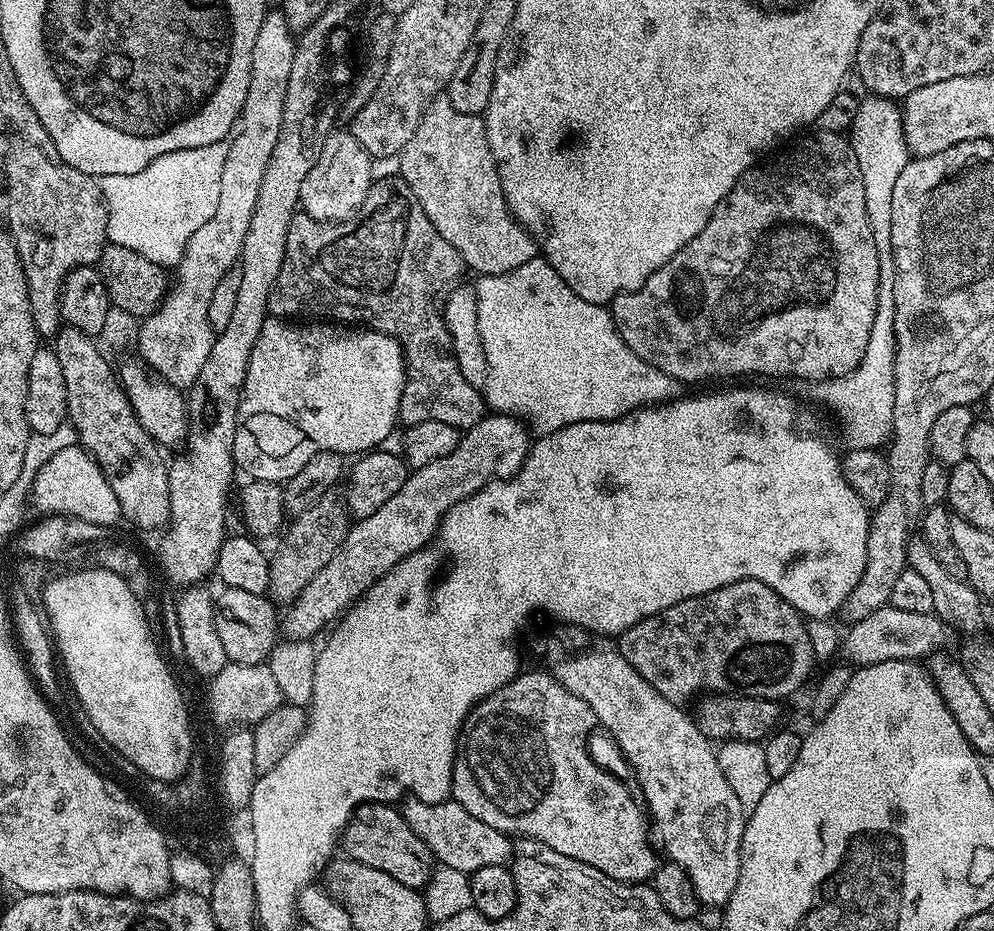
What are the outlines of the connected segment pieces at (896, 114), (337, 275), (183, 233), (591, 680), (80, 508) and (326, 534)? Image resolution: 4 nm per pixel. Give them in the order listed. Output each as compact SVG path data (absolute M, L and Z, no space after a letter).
M868 96L866 98L857 105L850 129L850 143L862 173L870 228L874 233L876 244L882 250L890 246L890 215L894 185L907 166L910 153L908 144L905 142L903 113L899 105L889 97Z
M380 178L373 183L371 190L362 202L360 211L356 213L353 219L343 222L329 222L315 220L306 214L297 214L292 217L290 230L286 234L286 254L282 262L282 270L278 274L278 282L274 282L274 290L270 294L268 310L276 318L323 318L328 322L343 322L348 326L356 325L372 328L376 332L392 336L400 343L400 349L404 351L404 366L406 369L398 417L399 423L407 426L418 422L446 422L446 426L467 430L484 419L486 401L481 389L470 386L470 382L466 382L466 378L462 378L462 370L458 366L456 355L452 353L452 339L444 324L443 313L448 295L461 283L460 275L463 272L466 272L464 260L458 254L458 250L454 250L454 246L450 246L450 242L446 242L446 238L442 238L442 234L438 234L438 230L434 230L434 222L430 222L430 218L426 218L426 210L422 210L422 202L418 202L414 190L410 190L410 186L402 179Z
M228 140L210 142L208 146L174 150L170 154L162 154L162 158L154 158L146 170L138 170L138 174L110 174L99 177L100 189L108 207L108 238L111 243L126 246L142 258L150 258L150 262L161 266L175 266L186 250L186 242L198 230L198 226L206 226L210 218L214 218L214 210L218 210L218 194L222 194L222 166L226 166Z
M585 650L575 654L568 654L554 669L556 681L570 694L578 694L590 706L596 715L597 725L605 728L616 739L622 755L628 759L630 767L636 771L636 780L640 783L639 795L644 795L647 815L654 825L654 832L660 835L659 847L671 863L682 866L694 886L696 896L705 909L723 909L734 894L734 886L738 886L740 873L740 847L742 834L746 823L746 813L739 805L737 795L730 788L730 783L723 777L719 769L717 749L713 741L698 730L695 719L684 713L685 709L679 704L670 702L619 651L592 652Z
M79 446L58 450L44 463L42 470L38 470L32 483L30 504L40 514L76 517L87 523L103 526L121 523L122 520L114 490L110 490L96 461Z
M328 491L314 506L310 506L301 514L295 517L287 525L283 533L284 541L280 544L280 549L270 556L270 586L267 595L271 597L277 605L288 606L300 595L300 592L330 558L342 546L350 527L350 513L343 495L335 496L335 491Z

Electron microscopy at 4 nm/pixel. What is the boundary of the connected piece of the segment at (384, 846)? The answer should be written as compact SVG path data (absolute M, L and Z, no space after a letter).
M384 802L360 805L343 830L342 848L348 851L347 859L356 860L362 866L374 866L374 870L382 870L390 874L390 878L398 878L402 886L423 890L432 879L434 857L426 842L410 830L403 815L392 808L395 807Z

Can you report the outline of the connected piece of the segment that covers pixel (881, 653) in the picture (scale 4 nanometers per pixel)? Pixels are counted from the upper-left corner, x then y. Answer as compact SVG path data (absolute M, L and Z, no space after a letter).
M892 603L874 610L866 618L855 621L842 640L842 652L853 665L863 666L878 662L895 660L923 661L934 652L951 649L953 629L939 616L928 613L910 613L909 610L896 609Z

